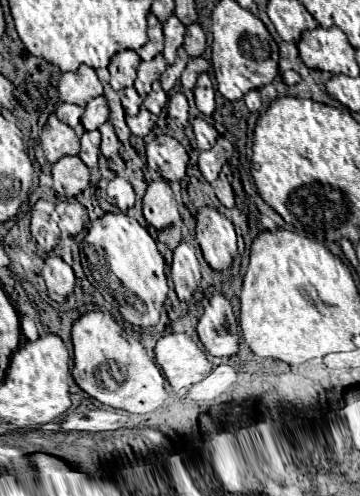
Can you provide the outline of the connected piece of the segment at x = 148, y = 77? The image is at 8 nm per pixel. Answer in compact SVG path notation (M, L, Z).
M157 55L153 61L143 61L139 65L135 87L141 97L145 97L151 91L151 83L157 81L165 69L167 69L167 61L163 55Z

